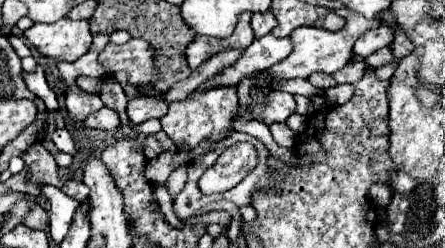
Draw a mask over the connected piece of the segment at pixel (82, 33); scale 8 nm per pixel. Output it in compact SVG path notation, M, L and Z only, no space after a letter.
M68 16L54 24L34 24L24 34L40 54L66 62L78 60L92 44L88 20L70 20Z

